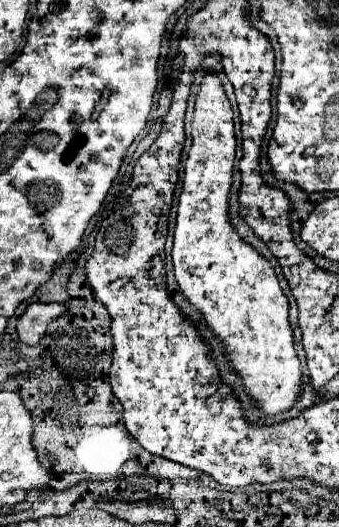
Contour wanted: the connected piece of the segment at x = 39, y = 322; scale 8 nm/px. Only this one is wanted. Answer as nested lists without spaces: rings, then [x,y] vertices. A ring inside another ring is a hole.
[[[31,304],[27,306],[25,314],[19,318],[17,322],[17,334],[19,340],[29,344],[29,346],[37,346],[45,334],[47,334],[47,326],[65,316],[69,310],[65,304]]]

